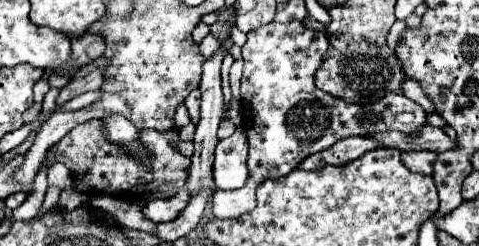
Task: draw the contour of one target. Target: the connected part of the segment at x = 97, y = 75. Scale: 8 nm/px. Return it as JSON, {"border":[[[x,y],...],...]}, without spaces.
{"border":[[[99,57],[95,59],[91,65],[85,65],[79,73],[77,73],[77,81],[71,81],[67,87],[61,89],[59,97],[57,97],[57,105],[65,105],[67,101],[71,101],[73,97],[87,93],[87,91],[97,91],[103,85],[103,65],[107,59]]]}

